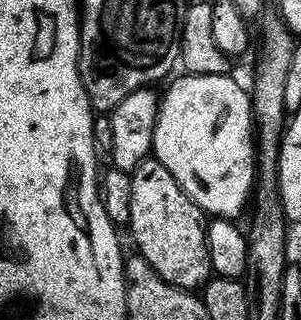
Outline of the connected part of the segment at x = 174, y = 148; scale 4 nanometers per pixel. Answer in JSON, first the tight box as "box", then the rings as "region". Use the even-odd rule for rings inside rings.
{"box":[151,72,256,218],"region":[[[185,72],[177,81],[167,82],[168,90],[160,97],[158,115],[154,123],[154,143],[151,156],[160,161],[174,177],[178,187],[189,196],[205,214],[213,218],[239,218],[244,204],[249,204],[256,179],[256,151],[252,98],[228,73],[198,75]]]}

